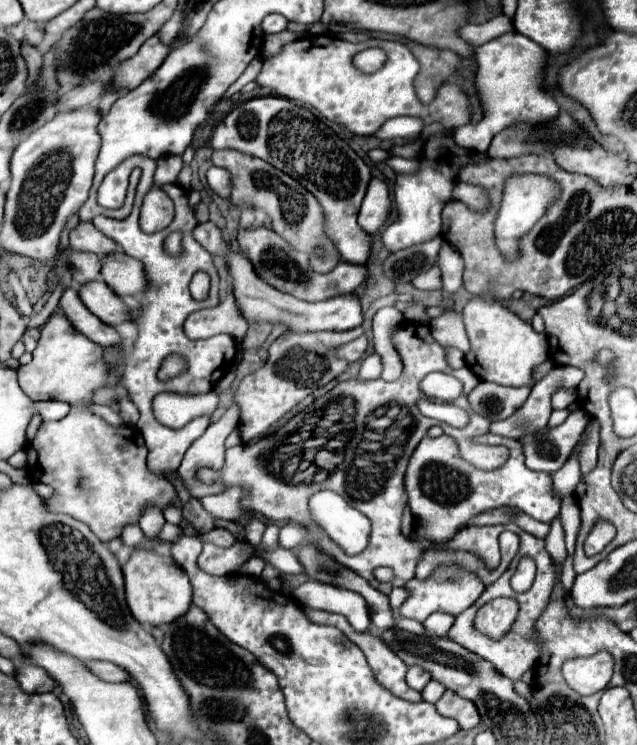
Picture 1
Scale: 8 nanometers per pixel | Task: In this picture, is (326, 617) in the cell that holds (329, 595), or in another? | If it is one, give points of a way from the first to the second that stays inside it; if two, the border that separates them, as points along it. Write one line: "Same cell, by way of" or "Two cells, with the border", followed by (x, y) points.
Two cells, with the border (304, 609), (309, 608), (341, 614), (348, 619), (352, 628), (358, 632), (364, 632), (364, 630), (372, 628)

